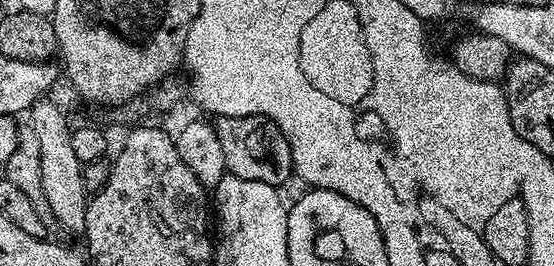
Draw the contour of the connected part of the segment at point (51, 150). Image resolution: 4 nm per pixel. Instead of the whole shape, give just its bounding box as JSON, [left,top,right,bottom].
[29,99,88,234]

